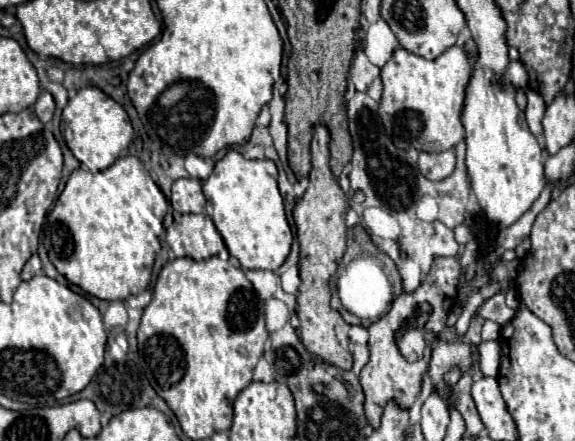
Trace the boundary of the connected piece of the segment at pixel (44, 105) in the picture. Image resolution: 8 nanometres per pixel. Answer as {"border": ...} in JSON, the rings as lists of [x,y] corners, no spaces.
{"border":[[[42,90],[40,96],[38,96],[38,100],[36,100],[36,104],[32,106],[32,110],[40,118],[40,122],[44,122],[44,124],[50,122],[52,114],[54,114],[54,98],[52,98],[52,94],[46,92],[46,90]]]}

